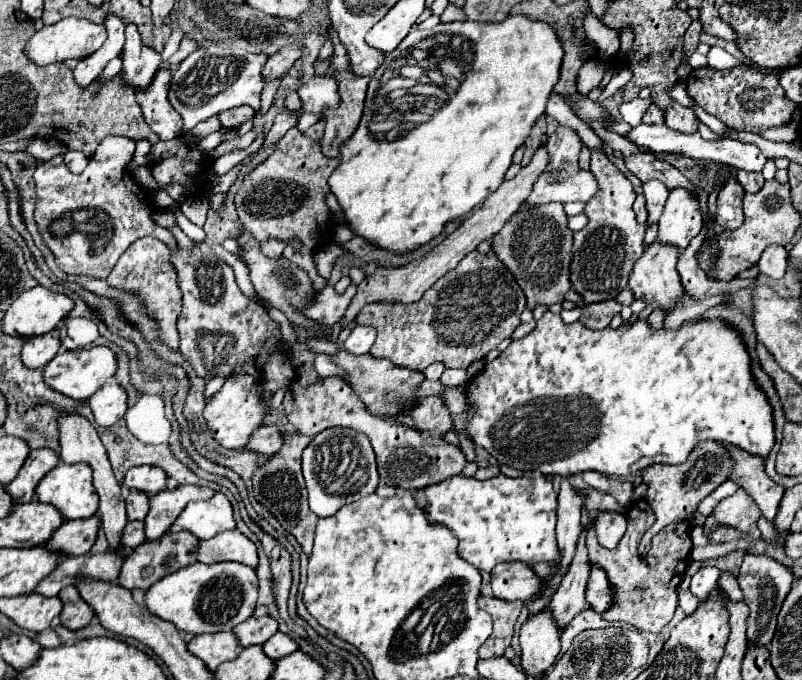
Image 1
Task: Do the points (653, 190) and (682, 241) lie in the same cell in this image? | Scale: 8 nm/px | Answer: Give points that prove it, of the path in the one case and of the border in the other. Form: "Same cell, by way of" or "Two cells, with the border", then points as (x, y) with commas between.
Two cells, with the border (657, 225), (659, 219), (662, 217), (663, 211), (665, 210), (665, 205), (669, 196), (669, 191)

